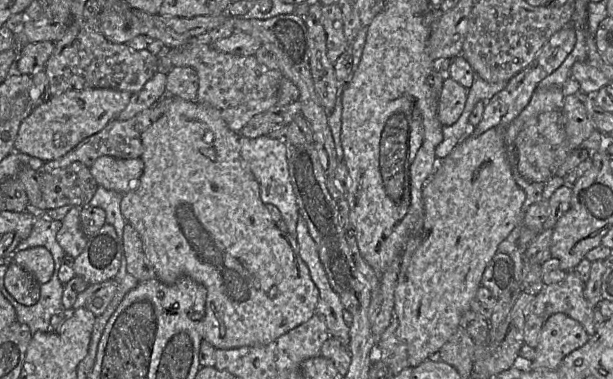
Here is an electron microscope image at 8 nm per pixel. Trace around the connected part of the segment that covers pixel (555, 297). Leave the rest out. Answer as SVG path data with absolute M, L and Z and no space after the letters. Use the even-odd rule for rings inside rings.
M574 270L567 271L566 277L551 285L545 285L542 290L533 298L527 308L524 325L524 343L535 348L539 341L541 329L546 320L556 313L564 313L572 319L578 321L591 337L596 330L593 325L593 317L595 309L584 296L585 283L575 274Z

